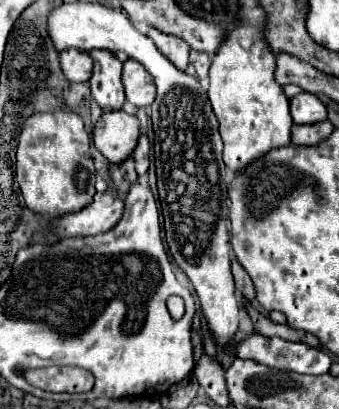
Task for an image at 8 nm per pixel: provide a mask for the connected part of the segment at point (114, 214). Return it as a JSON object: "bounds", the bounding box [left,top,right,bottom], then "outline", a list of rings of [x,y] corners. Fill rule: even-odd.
{"bounds":[50,189,124,237],"outline":[[[108,189],[104,193],[96,193],[92,205],[84,207],[78,213],[54,219],[50,221],[50,225],[62,237],[98,235],[110,231],[120,221],[122,211],[124,211],[122,195],[116,189]]]}

